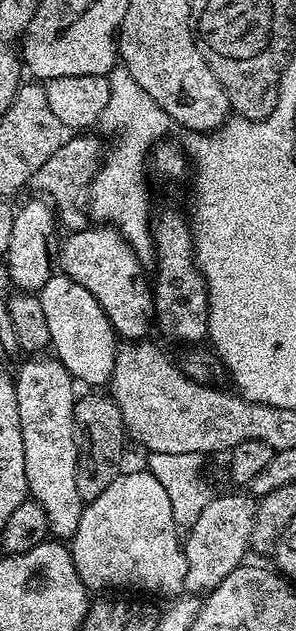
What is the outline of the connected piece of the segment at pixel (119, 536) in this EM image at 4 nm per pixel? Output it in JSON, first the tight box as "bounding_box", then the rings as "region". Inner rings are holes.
{"bounding_box":[71,470,187,595],"region":[[[151,470],[149,471],[129,471],[119,474],[115,477],[115,481],[111,481],[111,485],[107,485],[107,489],[103,489],[103,493],[99,493],[97,499],[84,504],[81,508],[81,516],[79,517],[79,529],[75,529],[71,540],[71,550],[73,560],[75,561],[75,569],[77,575],[86,585],[97,587],[130,587],[133,591],[146,591],[149,595],[173,595],[184,588],[185,578],[187,577],[187,557],[183,546],[182,536],[179,534],[179,528],[172,513],[171,500],[167,497],[167,492],[160,484],[158,476]]]}

